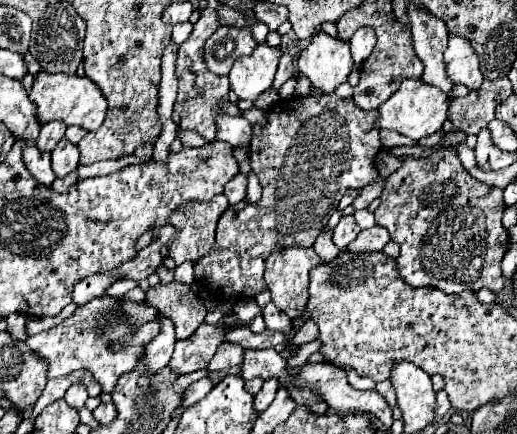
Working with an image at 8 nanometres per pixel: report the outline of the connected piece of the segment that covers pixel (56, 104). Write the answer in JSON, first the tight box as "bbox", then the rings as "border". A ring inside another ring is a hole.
{"bbox":[30,72,106,132],"border":[[[38,72],[30,88],[30,100],[36,104],[36,118],[42,124],[60,120],[66,126],[82,126],[88,132],[94,132],[102,126],[106,116],[106,98],[90,78],[68,76],[68,74],[46,74]]]}

